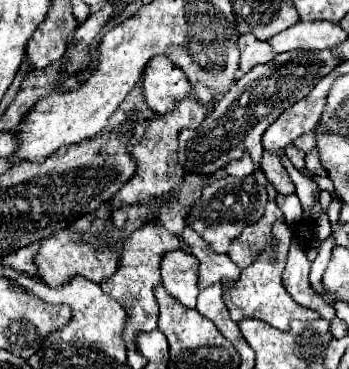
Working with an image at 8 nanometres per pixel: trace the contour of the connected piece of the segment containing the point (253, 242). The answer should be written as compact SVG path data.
M268 202L264 216L254 226L248 226L238 238L232 240L228 256L230 256L230 260L234 260L234 264L238 268L250 266L260 256L260 252L264 252L264 248L268 248L268 246L276 248L278 242L272 236L272 224L278 218L284 222L282 210L276 206L276 202Z

